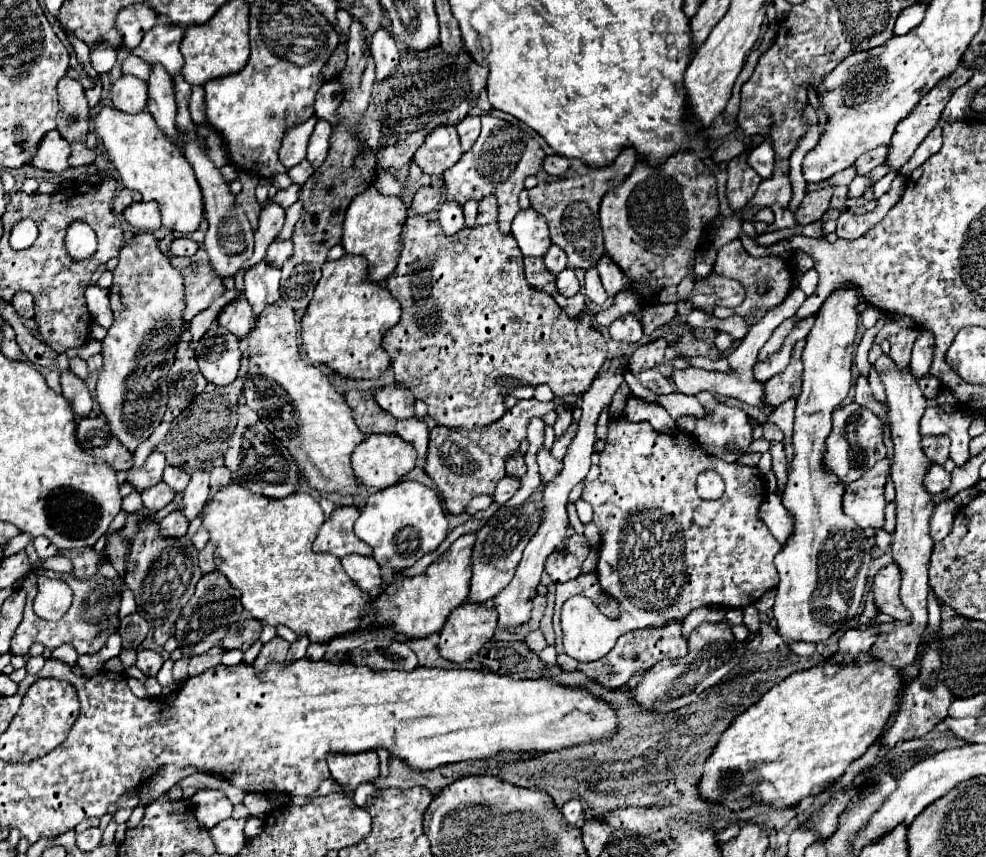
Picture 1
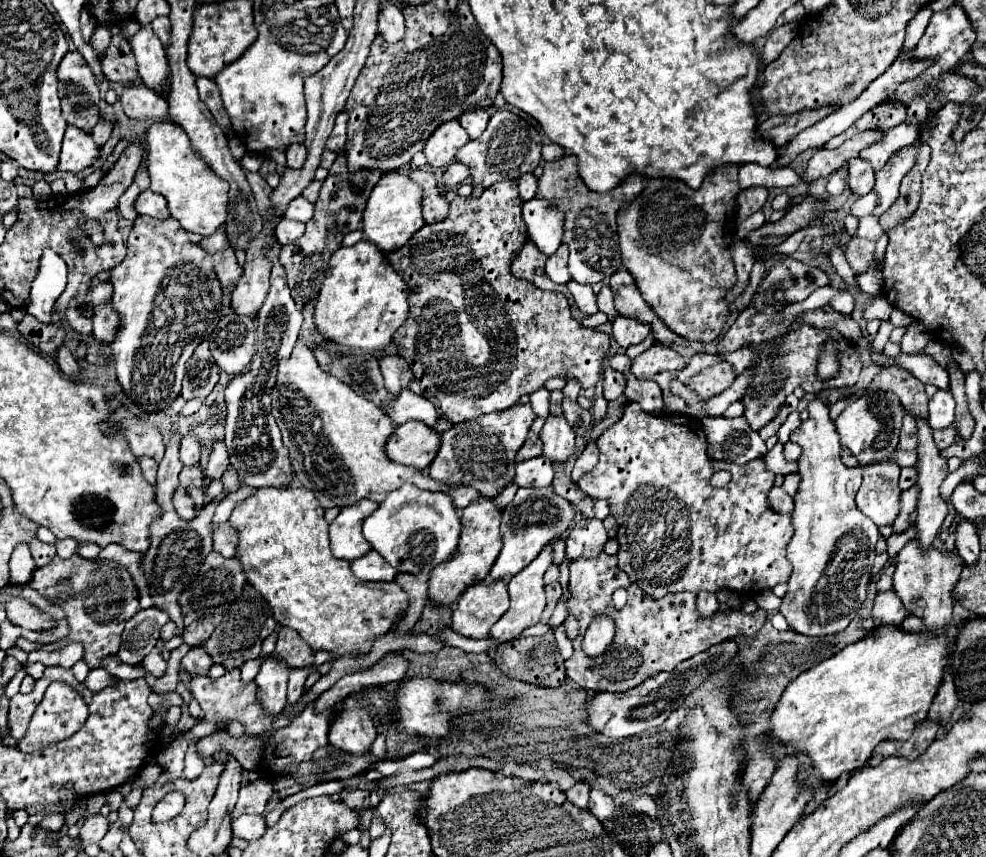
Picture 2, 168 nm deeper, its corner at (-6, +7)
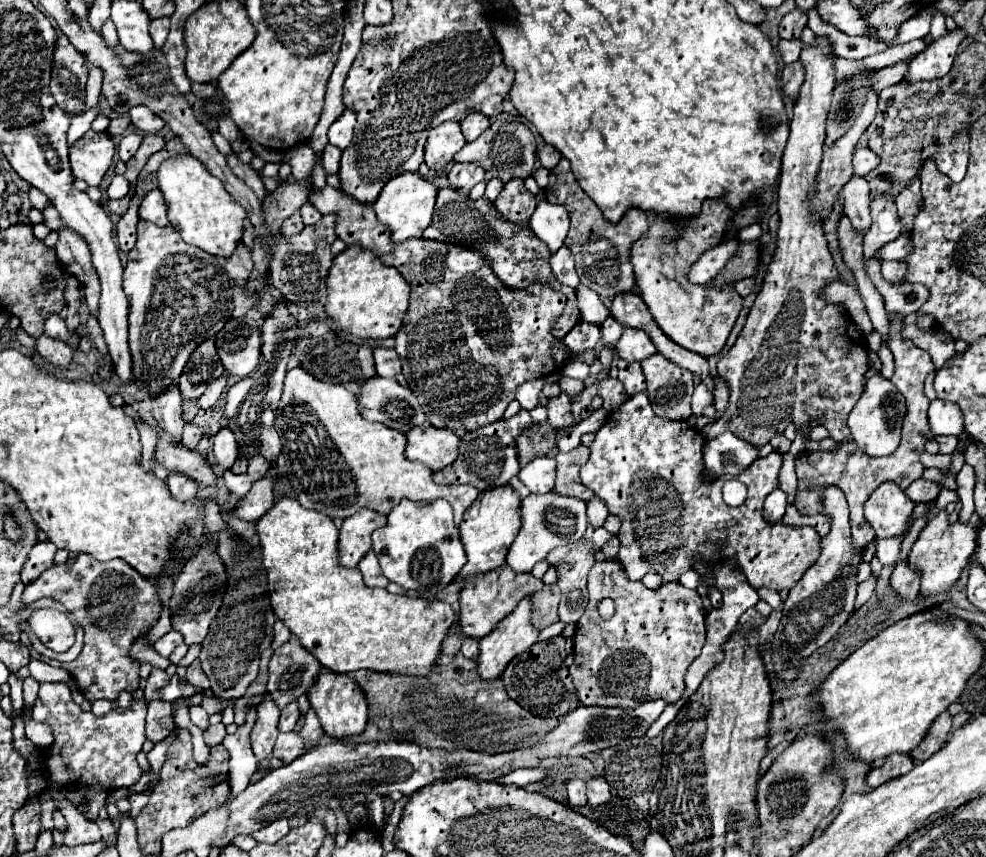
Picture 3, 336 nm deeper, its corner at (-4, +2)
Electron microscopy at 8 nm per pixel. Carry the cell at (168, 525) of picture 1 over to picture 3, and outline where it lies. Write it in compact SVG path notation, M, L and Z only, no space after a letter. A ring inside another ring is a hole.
M169 474L167 484L169 484L171 494L181 502L191 500L197 494L197 482L193 478L187 478L185 474Z

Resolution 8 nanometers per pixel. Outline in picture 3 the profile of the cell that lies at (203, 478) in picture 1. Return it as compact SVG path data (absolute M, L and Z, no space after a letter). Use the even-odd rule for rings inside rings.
M221 428L213 438L213 456L219 470L229 470L239 458L239 444L229 428Z

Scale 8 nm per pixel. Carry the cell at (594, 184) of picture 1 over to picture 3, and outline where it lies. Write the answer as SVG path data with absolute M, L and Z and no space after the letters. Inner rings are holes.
M563 158L549 174L549 186L543 190L551 204L563 204L571 216L571 230L565 238L565 246L575 256L575 270L585 286L603 298L615 298L619 294L633 292L637 286L631 266L631 246L649 230L649 218L641 210L629 210L619 224L611 224L601 216L601 210L581 190L569 170L569 162Z

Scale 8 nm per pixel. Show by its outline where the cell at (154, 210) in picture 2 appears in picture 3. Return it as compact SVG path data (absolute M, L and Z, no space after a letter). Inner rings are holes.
M159 188L151 190L143 202L141 202L141 208L139 208L139 216L143 220L149 220L157 226L167 226L169 220L167 220L167 202L163 202L163 194Z

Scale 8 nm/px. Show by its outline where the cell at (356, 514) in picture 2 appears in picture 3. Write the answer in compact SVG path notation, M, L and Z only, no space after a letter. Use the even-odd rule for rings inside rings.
M367 508L345 518L341 526L341 534L339 534L341 566L355 568L359 564L359 560L371 550L371 534L381 524L387 524L387 518Z

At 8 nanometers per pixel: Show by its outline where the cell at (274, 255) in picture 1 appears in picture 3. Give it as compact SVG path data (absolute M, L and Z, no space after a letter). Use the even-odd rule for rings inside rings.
M295 212L295 214L291 214L291 216L283 222L281 232L283 232L285 236L293 236L293 234L299 234L303 228L305 228L305 224L303 224L303 220L301 220L301 214Z

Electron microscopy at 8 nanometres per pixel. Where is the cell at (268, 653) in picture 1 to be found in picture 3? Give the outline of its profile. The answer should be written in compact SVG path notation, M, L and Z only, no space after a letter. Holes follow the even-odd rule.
M269 696L257 708L257 722L251 732L251 742L253 742L253 754L257 756L259 762L271 760L273 744L279 734L279 730L277 730L279 714L281 714L281 710L275 706L275 702Z

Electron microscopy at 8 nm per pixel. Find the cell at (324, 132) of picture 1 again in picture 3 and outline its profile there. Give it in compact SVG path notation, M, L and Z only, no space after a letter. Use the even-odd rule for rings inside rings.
M345 110L343 116L329 128L329 144L337 148L347 148L353 138L353 128L355 128L357 114L353 110Z

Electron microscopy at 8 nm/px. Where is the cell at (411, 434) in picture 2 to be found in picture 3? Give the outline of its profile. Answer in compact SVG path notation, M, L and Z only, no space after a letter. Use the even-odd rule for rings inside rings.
M431 424L415 426L407 432L405 456L427 464L433 472L451 466L459 454L459 436L447 428L435 428Z

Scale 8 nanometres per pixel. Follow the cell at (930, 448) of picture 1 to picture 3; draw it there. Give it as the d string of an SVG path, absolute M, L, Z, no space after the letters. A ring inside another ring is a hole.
M935 436L935 440L939 444L939 452L941 454L953 454L957 444L959 444L957 436Z

